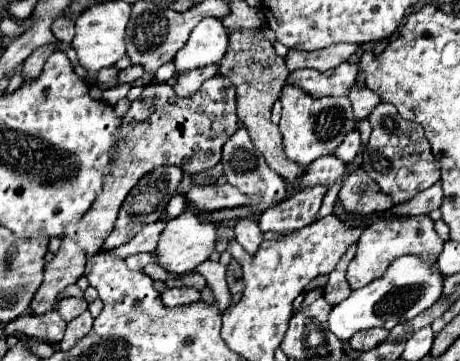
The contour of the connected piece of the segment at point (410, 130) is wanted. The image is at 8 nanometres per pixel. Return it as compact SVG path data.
M381 102L369 114L369 122L373 126L371 138L367 142L367 150L363 154L361 168L375 180L385 194L389 194L395 204L405 202L419 194L421 190L431 188L441 178L441 166L431 154L431 146L419 124L409 122L397 114L397 108L389 102Z

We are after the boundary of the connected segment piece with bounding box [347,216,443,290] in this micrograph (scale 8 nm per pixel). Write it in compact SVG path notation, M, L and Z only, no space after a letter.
M411 216L411 218L385 218L385 220L375 220L365 234L359 238L357 244L357 254L349 262L347 268L347 280L353 290L363 288L365 284L377 280L379 276L385 274L389 264L399 258L401 254L415 254L421 258L437 258L443 250L443 240L437 236L433 230L433 220L429 216Z

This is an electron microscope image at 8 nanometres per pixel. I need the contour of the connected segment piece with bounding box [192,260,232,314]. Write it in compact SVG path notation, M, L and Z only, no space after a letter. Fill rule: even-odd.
M210 260L203 262L192 271L200 273L206 279L221 314L229 307L232 300L226 280L226 271L226 266Z

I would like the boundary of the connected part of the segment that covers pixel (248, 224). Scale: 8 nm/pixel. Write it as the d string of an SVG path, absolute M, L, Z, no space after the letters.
M239 220L235 224L235 236L237 236L237 242L249 252L249 254L255 254L259 244L263 242L263 232L259 230L257 222L255 220Z

